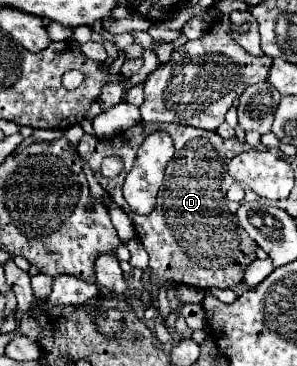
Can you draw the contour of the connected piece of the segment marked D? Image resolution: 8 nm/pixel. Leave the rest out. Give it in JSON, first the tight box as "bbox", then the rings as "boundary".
{"bbox":[97,123,257,289],"boundary":[[[139,123],[123,136],[127,143],[139,147],[147,135],[157,130],[169,133],[175,143],[175,157],[167,167],[157,201],[157,205],[165,205],[165,213],[161,209],[153,209],[149,215],[131,213],[125,197],[121,195],[125,173],[121,173],[122,181],[105,177],[97,177],[97,181],[103,189],[111,191],[115,203],[131,217],[137,237],[149,253],[149,267],[153,273],[151,281],[157,287],[163,281],[177,281],[199,289],[235,287],[241,283],[249,263],[255,261],[257,245],[237,225],[235,211],[239,209],[239,203],[231,203],[227,199],[227,189],[235,183],[227,175],[227,163],[231,157],[247,151],[249,145],[239,143],[237,139],[225,141],[217,133],[207,133],[180,123]]]}

